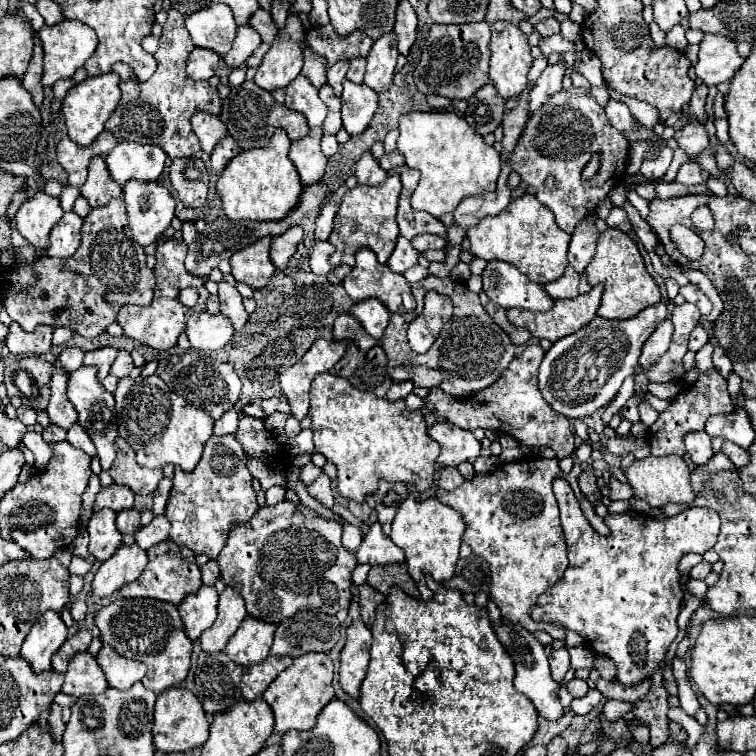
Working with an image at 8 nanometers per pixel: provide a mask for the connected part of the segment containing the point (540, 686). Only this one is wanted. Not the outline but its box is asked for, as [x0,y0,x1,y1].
[493,623,563,721]

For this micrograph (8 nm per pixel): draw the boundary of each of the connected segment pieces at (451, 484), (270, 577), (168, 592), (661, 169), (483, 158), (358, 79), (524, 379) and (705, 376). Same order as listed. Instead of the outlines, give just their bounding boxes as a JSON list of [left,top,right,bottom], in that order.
[[437,467,465,491],[217,501,357,623],[119,539,201,605],[639,147,673,179],[397,111,501,217],[347,59,365,83],[425,345,575,459],[649,369,735,457]]

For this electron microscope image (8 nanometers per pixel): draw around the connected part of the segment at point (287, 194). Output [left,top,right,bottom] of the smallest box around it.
[217,131,303,221]

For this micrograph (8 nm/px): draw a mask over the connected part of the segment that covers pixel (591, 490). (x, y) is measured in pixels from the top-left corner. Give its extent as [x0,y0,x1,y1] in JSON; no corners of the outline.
[579,471,601,505]

